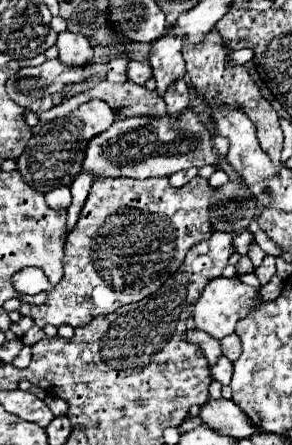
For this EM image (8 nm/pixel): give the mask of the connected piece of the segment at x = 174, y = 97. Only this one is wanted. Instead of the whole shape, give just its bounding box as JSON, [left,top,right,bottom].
[165,79,189,117]

